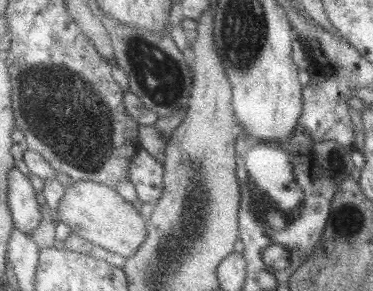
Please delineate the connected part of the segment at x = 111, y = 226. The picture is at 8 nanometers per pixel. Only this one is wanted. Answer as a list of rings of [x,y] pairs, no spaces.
[[[78,180],[65,187],[57,212],[61,221],[70,226],[72,233],[124,258],[136,254],[148,234],[147,218],[141,215],[139,209],[126,202],[116,189],[100,182]]]

